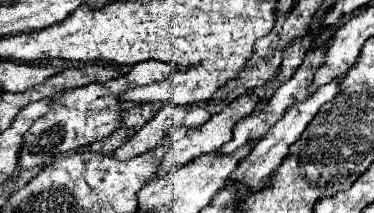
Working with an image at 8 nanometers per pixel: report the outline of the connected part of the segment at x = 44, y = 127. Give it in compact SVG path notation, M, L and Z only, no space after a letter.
M145 61L145 63L135 65L127 75L121 75L107 83L91 83L79 89L73 89L71 93L59 93L59 97L53 97L55 105L51 107L51 111L43 115L39 121L35 121L35 125L29 129L23 141L21 155L19 155L19 167L33 169L35 165L45 165L49 159L53 159L53 155L57 157L61 153L67 153L77 147L85 147L85 145L91 145L95 141L109 137L115 131L115 125L117 129L123 125L119 94L137 85L161 81L163 77L171 73L171 69L173 69L171 63Z

